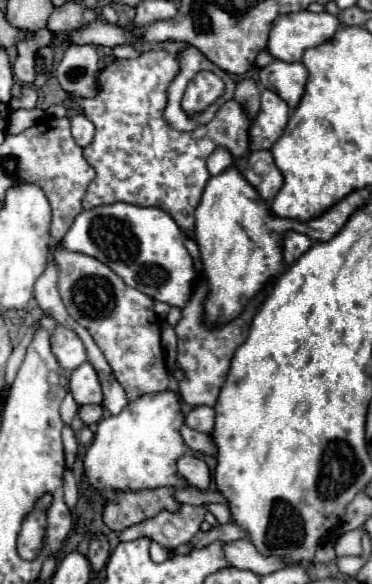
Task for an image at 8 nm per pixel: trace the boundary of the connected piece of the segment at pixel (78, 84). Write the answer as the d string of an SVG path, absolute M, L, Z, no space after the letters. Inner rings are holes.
M68 46L54 76L66 92L92 98L96 96L94 74L98 66L100 58L94 46Z

